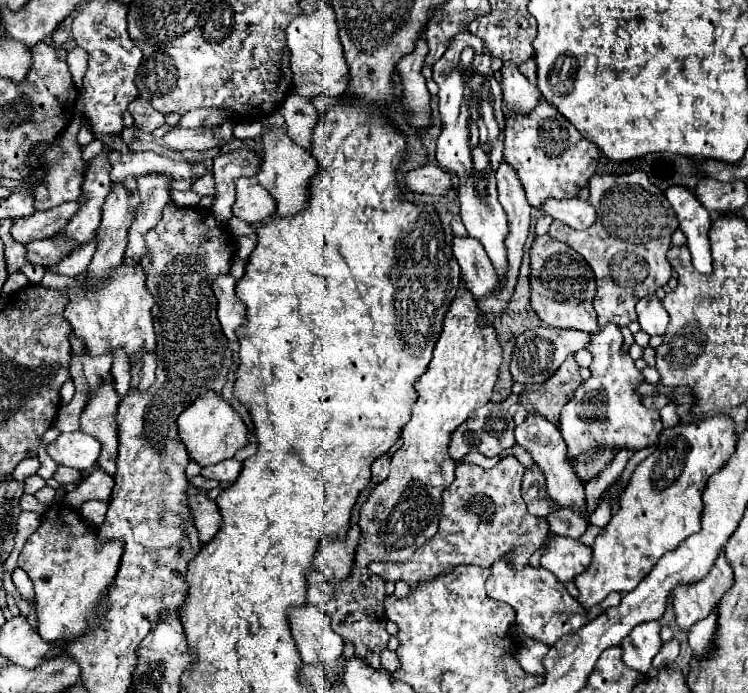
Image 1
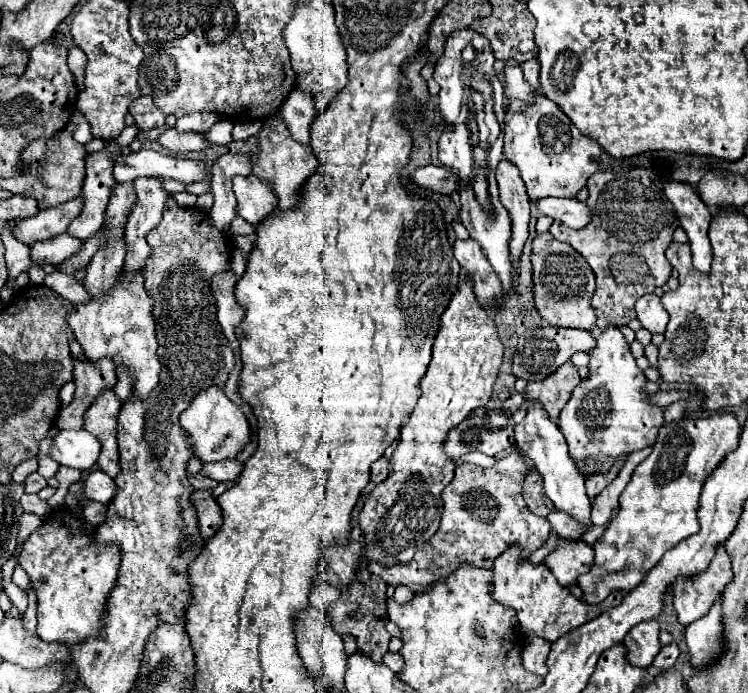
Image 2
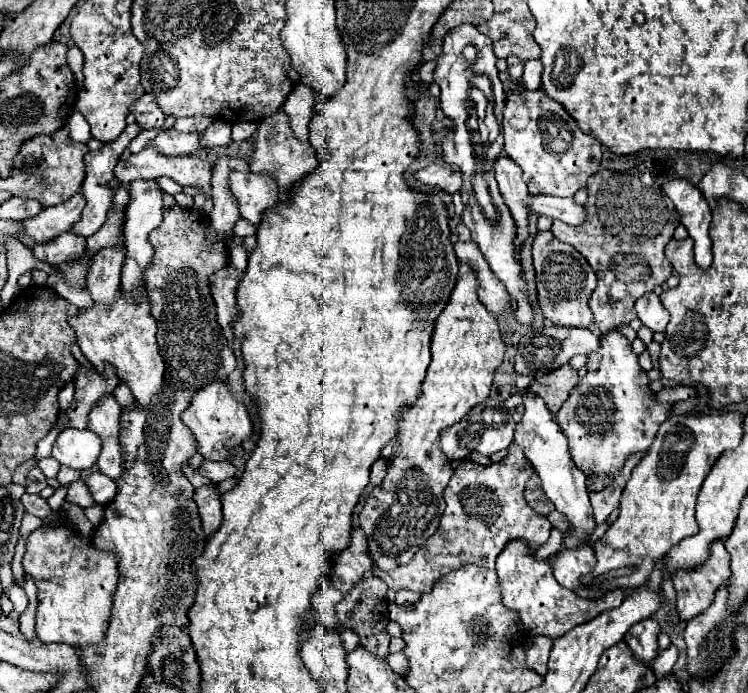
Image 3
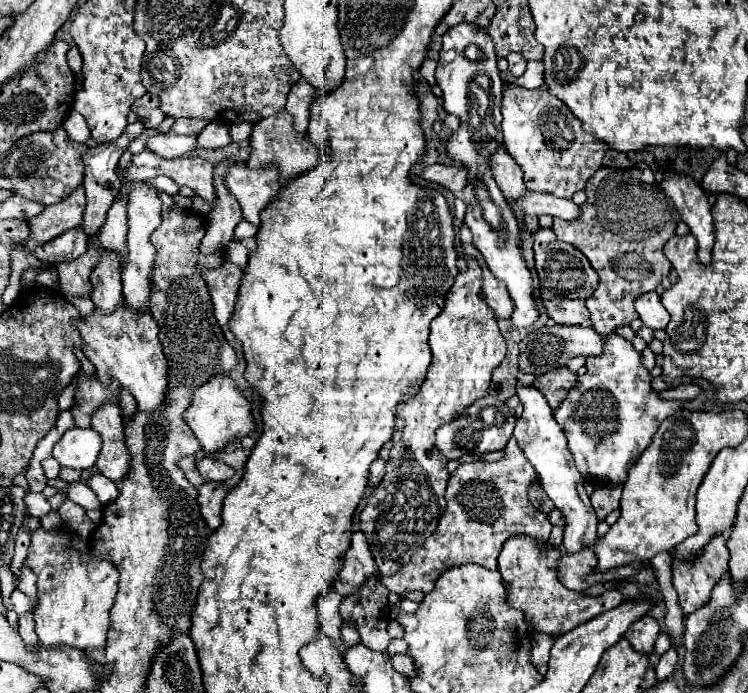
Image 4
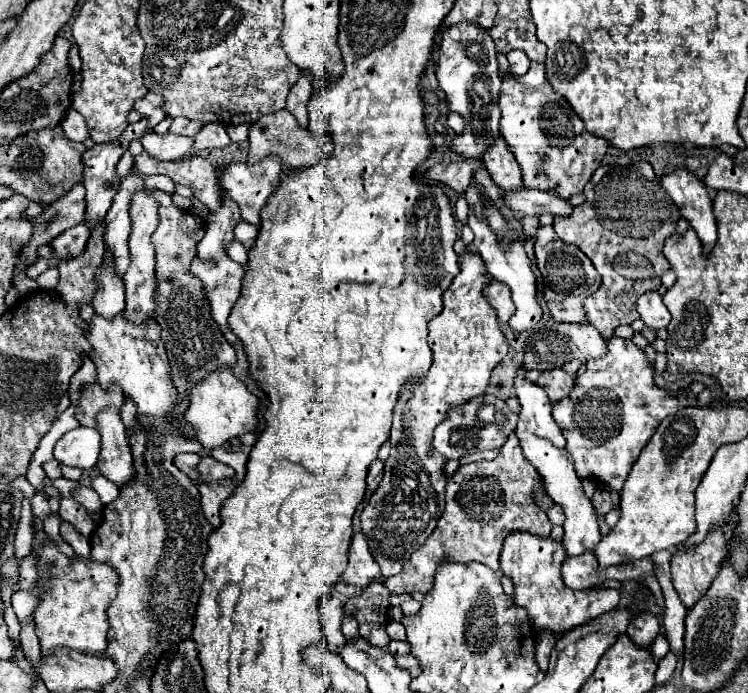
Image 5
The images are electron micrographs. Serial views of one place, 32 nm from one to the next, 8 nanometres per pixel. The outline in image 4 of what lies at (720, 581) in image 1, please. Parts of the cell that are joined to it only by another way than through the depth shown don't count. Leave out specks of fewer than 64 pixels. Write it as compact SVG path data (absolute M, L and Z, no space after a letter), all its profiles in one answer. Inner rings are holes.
M718 534L704 546L702 556L692 560L692 564L672 566L672 582L686 616L708 602L712 586L728 570L728 558L726 538L724 534Z

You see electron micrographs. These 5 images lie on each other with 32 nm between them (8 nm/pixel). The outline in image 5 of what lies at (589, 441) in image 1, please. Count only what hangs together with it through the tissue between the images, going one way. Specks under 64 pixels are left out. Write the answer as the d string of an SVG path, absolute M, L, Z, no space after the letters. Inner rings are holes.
M612 336L608 356L588 360L588 368L576 378L572 392L552 404L552 416L566 438L566 450L574 458L576 474L590 478L600 488L622 490L632 464L660 422L680 408L696 404L696 400L694 392L670 394L670 390L656 386L654 366L648 362L646 352L636 348L632 340Z

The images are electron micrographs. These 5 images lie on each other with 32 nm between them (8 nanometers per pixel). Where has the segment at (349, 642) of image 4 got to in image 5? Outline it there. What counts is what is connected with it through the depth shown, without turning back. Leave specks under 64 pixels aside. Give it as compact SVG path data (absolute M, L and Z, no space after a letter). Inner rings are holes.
M344 614L344 618L342 618L342 634L346 636L346 640L350 640L352 636L358 634L358 624L356 624L356 618L352 614Z

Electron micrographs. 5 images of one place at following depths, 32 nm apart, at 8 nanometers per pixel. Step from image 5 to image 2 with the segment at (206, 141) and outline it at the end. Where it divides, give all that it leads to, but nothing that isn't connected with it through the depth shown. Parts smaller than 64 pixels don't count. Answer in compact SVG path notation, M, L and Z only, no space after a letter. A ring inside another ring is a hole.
M220 120L216 122L208 132L206 132L206 140L216 146L216 144L228 144L232 140L232 122L228 120Z

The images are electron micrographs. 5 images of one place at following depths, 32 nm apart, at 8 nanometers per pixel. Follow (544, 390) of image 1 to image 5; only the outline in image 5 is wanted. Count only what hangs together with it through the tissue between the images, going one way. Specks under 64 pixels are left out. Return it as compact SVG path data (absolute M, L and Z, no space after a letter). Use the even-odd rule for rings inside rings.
M546 370L540 378L538 384L544 386L544 390L548 392L548 398L552 402L558 402L562 398L568 396L568 392L574 386L574 376L566 374L566 372L556 372L556 370Z

